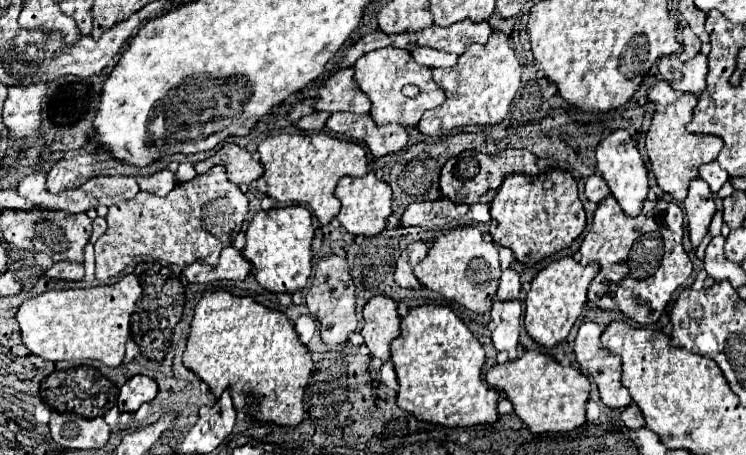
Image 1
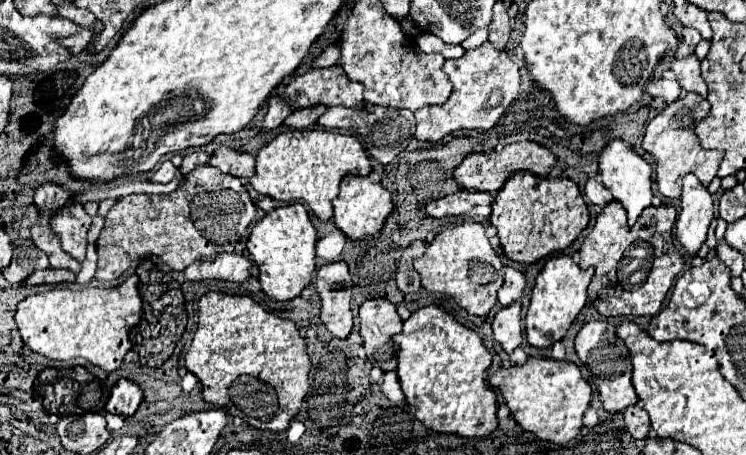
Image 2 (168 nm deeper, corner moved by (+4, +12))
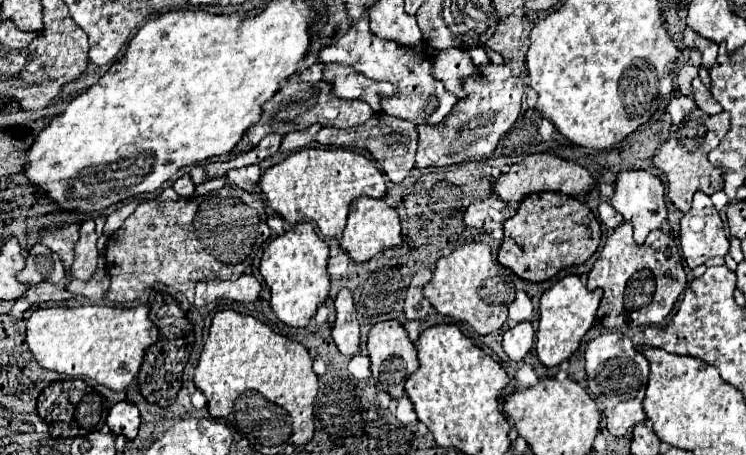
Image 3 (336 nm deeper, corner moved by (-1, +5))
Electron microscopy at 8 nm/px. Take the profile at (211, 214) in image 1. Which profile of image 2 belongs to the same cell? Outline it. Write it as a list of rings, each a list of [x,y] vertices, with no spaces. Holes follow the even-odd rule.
[[[209,164],[197,166],[171,194],[129,194],[113,204],[95,244],[99,254],[95,278],[115,280],[131,262],[149,256],[161,258],[173,270],[183,270],[195,260],[215,260],[219,252],[231,250],[253,222],[255,206],[241,180]]]

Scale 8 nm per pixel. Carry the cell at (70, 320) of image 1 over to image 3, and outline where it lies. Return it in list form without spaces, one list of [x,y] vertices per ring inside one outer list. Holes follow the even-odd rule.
[[[82,305],[74,309],[52,307],[52,309],[36,309],[32,313],[32,317],[28,319],[26,341],[40,367],[66,373],[70,377],[80,377],[80,375],[90,377],[112,391],[124,391],[138,375],[144,359],[144,351],[158,341],[158,329],[150,321],[146,305],[140,305],[134,309],[118,309],[118,307],[106,307],[106,305]]]

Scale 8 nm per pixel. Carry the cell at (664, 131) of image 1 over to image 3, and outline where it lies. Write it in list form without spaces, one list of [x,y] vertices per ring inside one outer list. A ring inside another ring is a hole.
[[[694,109],[680,125],[678,131],[656,151],[652,163],[668,179],[668,197],[682,213],[688,213],[692,207],[692,197],[696,191],[712,195],[724,189],[722,171],[708,161],[708,153],[720,145],[724,135],[730,131],[730,113],[722,111],[720,115],[706,115],[700,109]]]

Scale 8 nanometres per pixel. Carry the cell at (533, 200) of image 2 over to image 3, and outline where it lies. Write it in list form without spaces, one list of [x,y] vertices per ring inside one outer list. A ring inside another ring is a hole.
[[[536,193],[520,203],[520,211],[512,219],[504,221],[504,241],[498,261],[520,279],[540,283],[570,265],[586,263],[596,253],[600,237],[600,223],[584,203],[562,193]]]

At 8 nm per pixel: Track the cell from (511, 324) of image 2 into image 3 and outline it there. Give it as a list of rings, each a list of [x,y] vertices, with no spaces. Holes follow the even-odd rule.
[[[530,323],[512,325],[502,339],[502,347],[512,361],[522,361],[526,353],[532,349],[532,343],[534,343],[534,329]]]

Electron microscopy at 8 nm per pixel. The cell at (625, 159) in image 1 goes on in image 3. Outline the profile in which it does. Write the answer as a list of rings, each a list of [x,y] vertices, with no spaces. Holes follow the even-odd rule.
[[[620,171],[616,181],[616,193],[610,199],[610,205],[624,217],[624,221],[634,227],[634,241],[642,245],[650,231],[656,231],[666,221],[666,197],[664,185],[658,177],[648,171]]]

